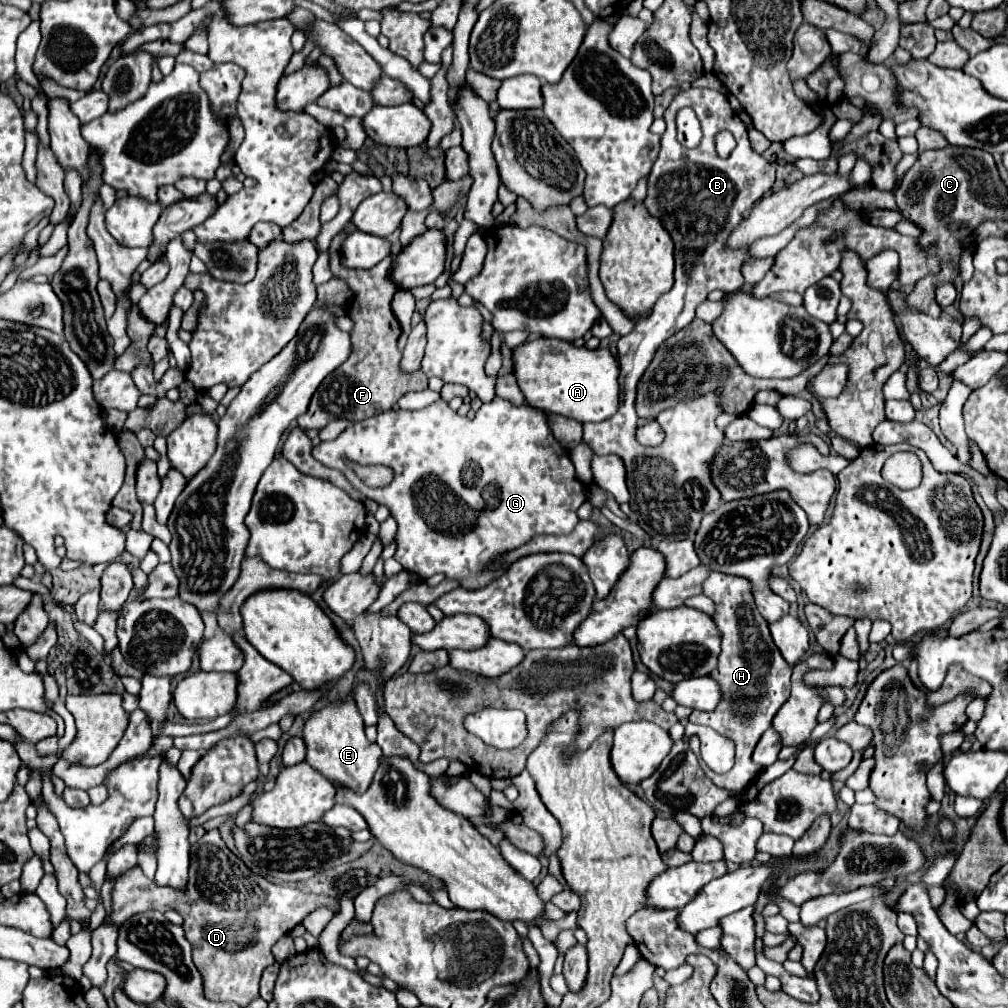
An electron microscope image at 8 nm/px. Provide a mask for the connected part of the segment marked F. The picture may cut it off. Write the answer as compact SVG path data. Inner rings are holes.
M341 231L331 241L329 265L333 277L343 279L353 291L353 299L347 305L347 315L353 321L351 331L353 351L349 359L341 367L337 367L337 371L331 373L331 377L323 379L321 387L313 393L307 413L297 417L297 423L303 429L323 429L333 419L363 421L367 417L379 415L381 411L393 409L401 399L401 395L427 389L427 377L423 371L405 375L393 369L393 365L399 365L401 359L401 351L395 347L395 337L401 335L401 325L391 311L391 301L393 295L397 293L397 287L389 277L391 257L385 257L379 265L371 269L347 269L341 265L341 243L345 237L347 233Z

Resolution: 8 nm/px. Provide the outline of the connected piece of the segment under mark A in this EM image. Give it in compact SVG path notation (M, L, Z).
M533 339L513 349L513 375L529 405L579 423L605 421L619 407L619 363L609 349L585 349L559 339Z

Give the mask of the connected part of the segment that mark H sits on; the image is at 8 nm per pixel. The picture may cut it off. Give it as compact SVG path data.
M711 571L703 583L703 593L715 603L713 621L721 633L721 653L717 659L717 669L711 671L711 677L717 679L721 687L721 703L713 711L693 711L689 715L691 723L707 725L719 735L735 743L735 767L725 773L713 773L699 755L699 737L689 737L689 747L701 761L705 775L727 791L745 791L759 775L765 771L759 763L753 763L753 747L759 743L761 735L771 727L771 721L779 707L789 699L789 677L791 667L785 663L783 655L777 651L773 639L769 639L769 627L761 615L753 615L755 603L751 597L749 581L743 577L733 577L725 573Z

